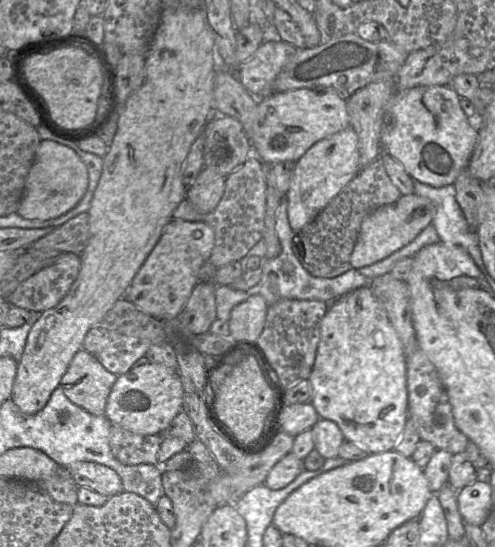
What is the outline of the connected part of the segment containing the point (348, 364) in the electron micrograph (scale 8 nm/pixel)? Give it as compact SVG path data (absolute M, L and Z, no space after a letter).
M370 287L353 290L333 302L320 325L320 339L313 369L308 378L311 397L319 418L334 421L345 440L353 442L367 454L393 451L407 419L405 355L387 313Z

